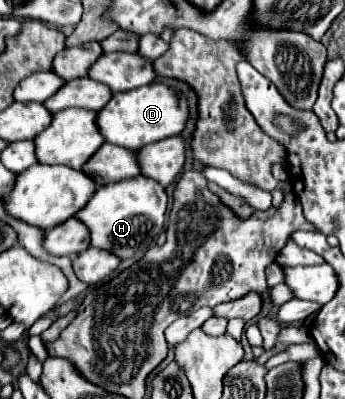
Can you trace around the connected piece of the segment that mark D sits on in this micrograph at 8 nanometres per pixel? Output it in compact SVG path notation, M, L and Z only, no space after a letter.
M152 83L132 91L116 93L110 99L110 103L98 113L96 123L108 143L138 151L150 143L182 133L186 121L188 121L188 101L180 97L172 87L166 87L162 83Z

